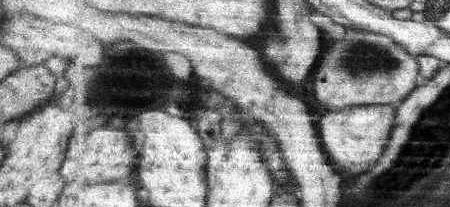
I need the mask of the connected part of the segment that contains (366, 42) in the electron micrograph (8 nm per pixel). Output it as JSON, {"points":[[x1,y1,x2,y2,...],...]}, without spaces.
{"points":[[348,27,348,35,344,41,338,41,326,47,322,60,314,74,315,99,322,101,322,105,328,105,331,111,342,111,344,107,352,105,389,105,398,102,404,103,407,98,419,89,421,77,421,63,419,56,411,54,404,45,394,41,382,33,366,31]]}

